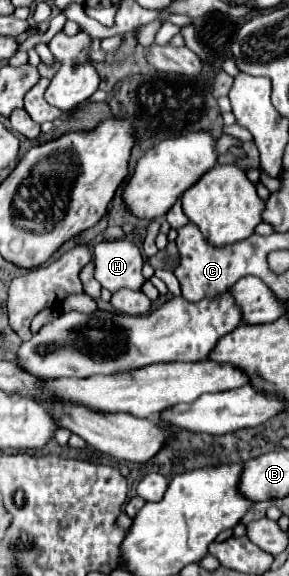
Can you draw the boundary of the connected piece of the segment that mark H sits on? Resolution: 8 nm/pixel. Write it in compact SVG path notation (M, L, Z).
M123 238L123 240L103 240L95 244L95 278L99 284L111 292L121 288L141 290L145 278L139 272L143 268L143 256L139 248Z

